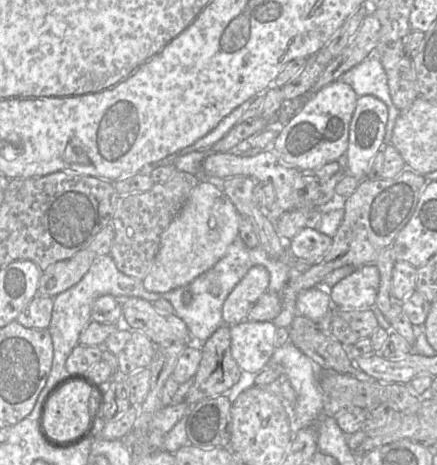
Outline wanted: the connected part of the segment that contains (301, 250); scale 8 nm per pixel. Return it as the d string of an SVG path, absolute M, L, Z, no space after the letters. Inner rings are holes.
M309 226L304 227L292 239L286 241L288 251L309 264L319 261L332 244L332 238Z

